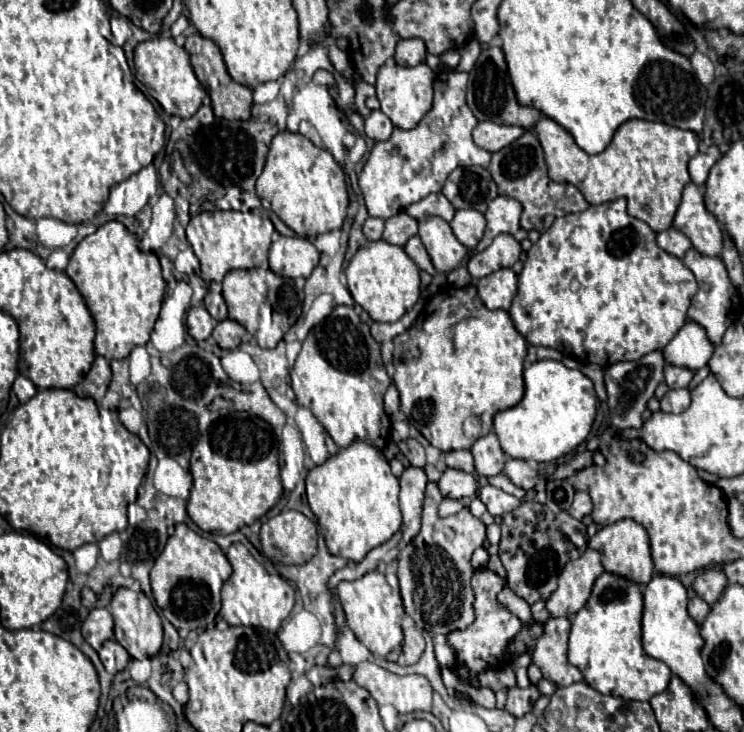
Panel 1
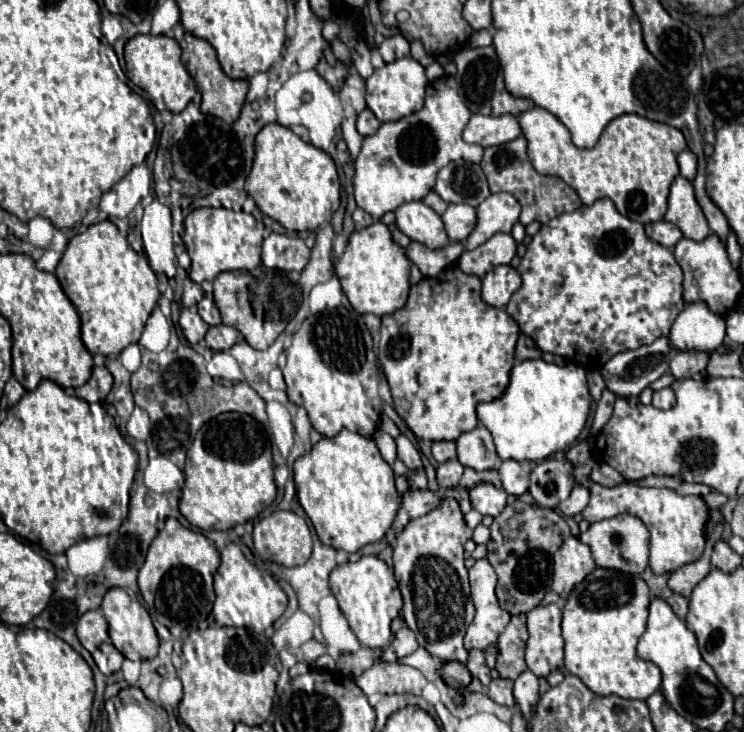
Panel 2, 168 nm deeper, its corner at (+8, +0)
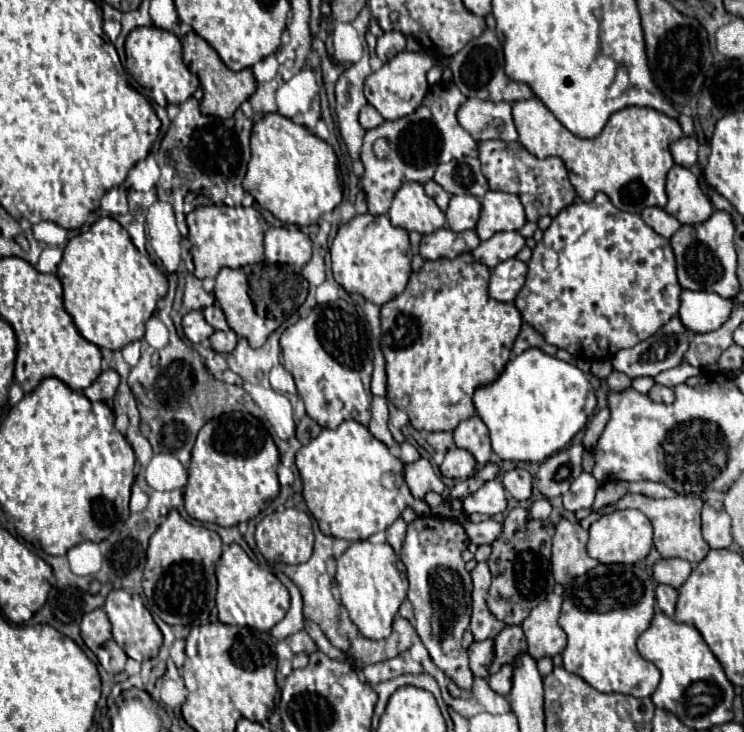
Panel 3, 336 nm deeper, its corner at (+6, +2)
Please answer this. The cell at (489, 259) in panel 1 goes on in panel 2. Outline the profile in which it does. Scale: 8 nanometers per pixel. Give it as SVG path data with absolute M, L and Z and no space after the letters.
M495 234L485 244L471 252L463 252L459 258L459 268L467 274L483 278L491 268L499 264L509 264L517 252L517 244L511 234Z

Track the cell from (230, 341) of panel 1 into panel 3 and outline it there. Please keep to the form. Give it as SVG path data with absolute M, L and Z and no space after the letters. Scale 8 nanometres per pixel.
M229 330L229 332L215 332L211 336L211 348L215 352L221 352L221 354L231 352L235 348L235 344L237 344L237 336L235 336L233 330Z

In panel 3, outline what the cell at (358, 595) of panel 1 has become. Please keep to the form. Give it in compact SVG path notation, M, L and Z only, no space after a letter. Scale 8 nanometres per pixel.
M351 542L349 548L337 558L335 582L341 592L341 604L347 608L349 618L359 628L359 632L371 640L387 638L391 634L391 622L405 600L409 586L405 566L393 548L387 542Z

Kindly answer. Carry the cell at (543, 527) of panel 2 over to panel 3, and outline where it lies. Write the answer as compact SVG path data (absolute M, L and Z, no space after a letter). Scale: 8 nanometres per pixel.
M513 508L503 522L503 536L491 544L493 552L487 560L491 570L491 586L487 594L487 606L491 614L501 620L505 626L521 626L539 602L553 592L555 580L551 576L551 540L553 540L553 522L551 520L533 520L527 510Z

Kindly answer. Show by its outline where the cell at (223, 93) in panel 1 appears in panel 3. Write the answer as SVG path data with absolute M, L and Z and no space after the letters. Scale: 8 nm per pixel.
M189 32L183 42L183 62L189 66L193 74L199 76L201 90L203 90L203 100L201 100L201 112L209 116L219 116L219 118L231 118L235 110L255 92L255 78L251 68L245 68L241 72L229 70L219 54L205 42L201 40L195 32Z

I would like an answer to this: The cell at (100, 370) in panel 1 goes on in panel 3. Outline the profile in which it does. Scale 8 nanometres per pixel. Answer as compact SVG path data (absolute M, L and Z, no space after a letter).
M105 370L99 374L99 378L83 392L91 402L95 400L111 400L119 386L119 374L115 370Z

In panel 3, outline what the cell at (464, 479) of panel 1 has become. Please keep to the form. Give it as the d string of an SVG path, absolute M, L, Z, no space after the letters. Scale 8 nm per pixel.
M451 446L447 450L447 454L445 454L443 464L439 468L441 468L441 474L445 478L465 480L465 478L473 476L473 472L477 468L477 460L473 458L471 452L463 450L463 448L457 448L457 446Z

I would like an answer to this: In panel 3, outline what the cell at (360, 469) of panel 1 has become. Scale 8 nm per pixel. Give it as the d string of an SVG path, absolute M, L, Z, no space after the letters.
M347 420L335 430L323 428L319 436L301 446L297 468L303 480L303 498L323 534L349 542L367 540L375 532L387 530L405 506L413 507L419 516L431 515L424 500L409 494L403 478L403 462L367 426L355 420Z

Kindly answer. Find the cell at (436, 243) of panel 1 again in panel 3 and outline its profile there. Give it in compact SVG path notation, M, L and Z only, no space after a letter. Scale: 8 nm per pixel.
M405 182L395 192L395 198L389 208L389 220L393 226L415 230L419 234L431 234L433 230L443 228L445 214L437 208L433 198L423 192L419 182Z

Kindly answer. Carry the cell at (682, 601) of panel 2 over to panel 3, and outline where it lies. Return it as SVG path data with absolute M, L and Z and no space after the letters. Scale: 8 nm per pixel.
M659 584L659 586L657 586L657 606L659 606L667 616L673 616L673 614L675 614L675 602L677 602L677 590L675 590L673 586Z

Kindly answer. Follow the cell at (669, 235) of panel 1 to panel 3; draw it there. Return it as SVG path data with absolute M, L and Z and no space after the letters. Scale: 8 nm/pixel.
M659 206L645 208L645 210L641 212L641 218L643 218L657 234L661 234L661 236L665 236L665 238L671 238L671 236L681 228L679 220L673 218L671 214L667 214L667 212L665 212L663 208L659 208Z

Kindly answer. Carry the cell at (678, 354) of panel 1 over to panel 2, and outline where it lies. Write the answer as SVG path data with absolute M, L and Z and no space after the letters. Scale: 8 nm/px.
M687 304L683 312L677 316L677 320L671 326L669 332L669 344L675 350L681 352L715 352L725 340L725 320L721 316L715 316L707 304Z

